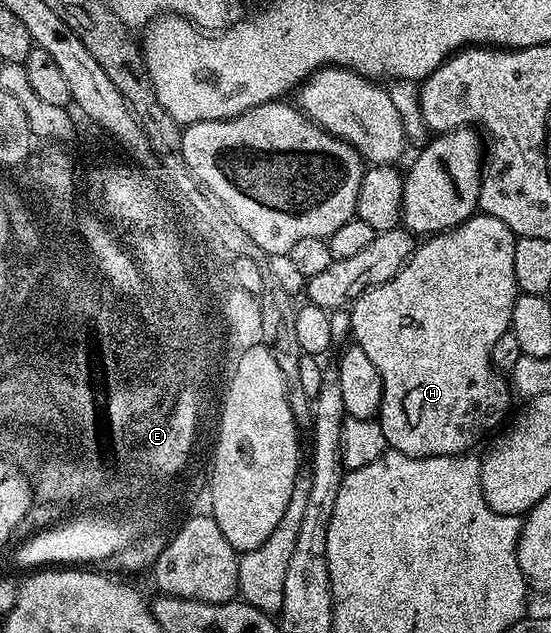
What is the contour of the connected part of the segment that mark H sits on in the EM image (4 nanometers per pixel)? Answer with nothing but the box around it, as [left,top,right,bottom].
[350,214,518,456]

